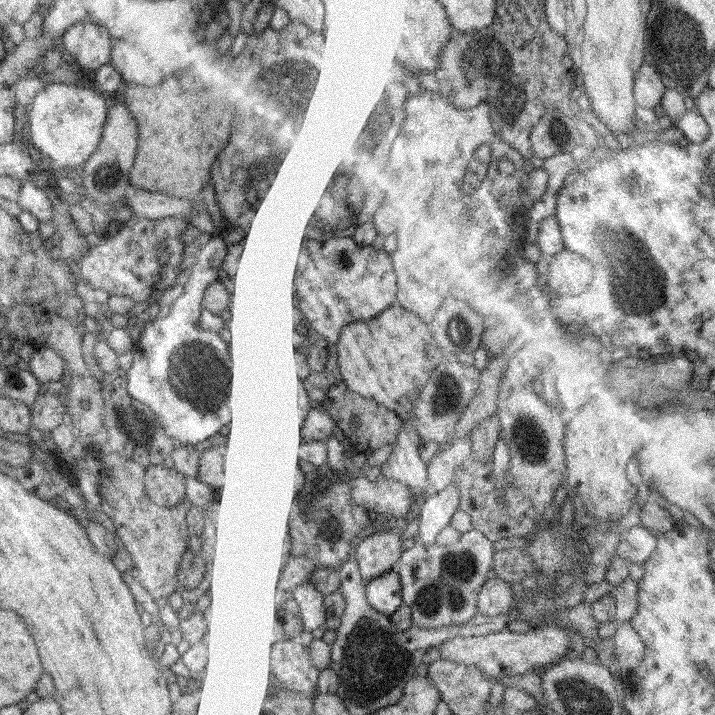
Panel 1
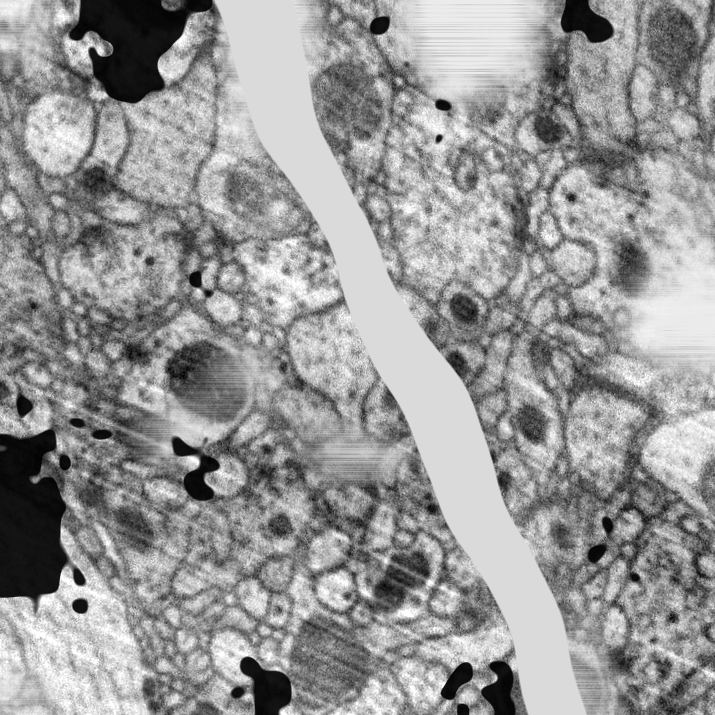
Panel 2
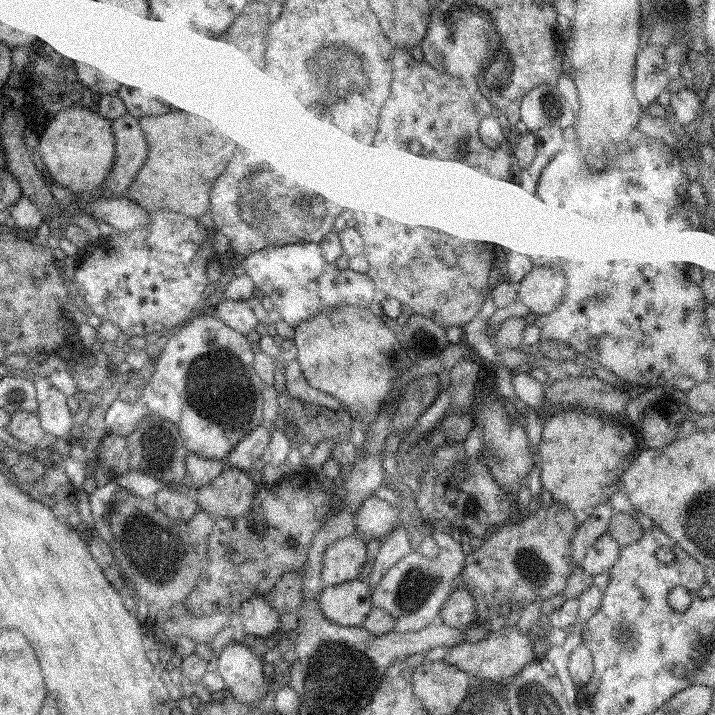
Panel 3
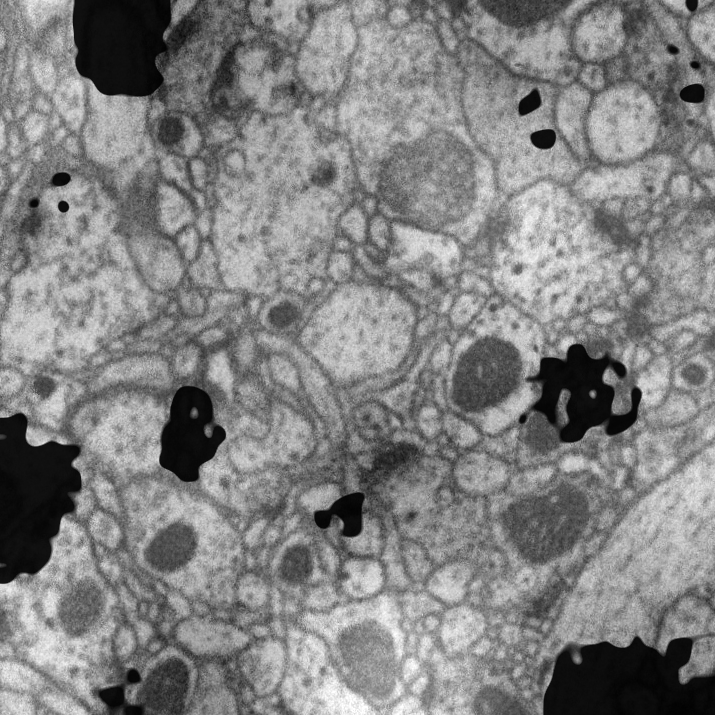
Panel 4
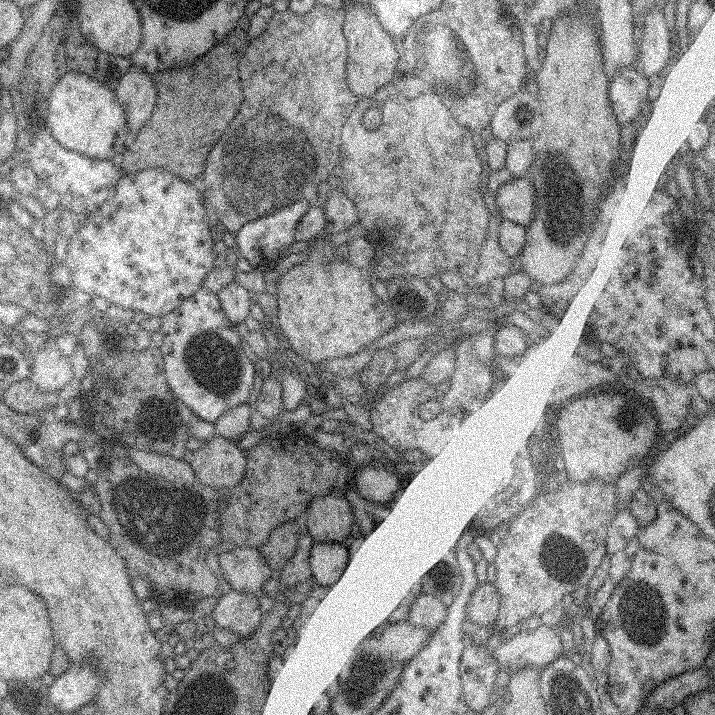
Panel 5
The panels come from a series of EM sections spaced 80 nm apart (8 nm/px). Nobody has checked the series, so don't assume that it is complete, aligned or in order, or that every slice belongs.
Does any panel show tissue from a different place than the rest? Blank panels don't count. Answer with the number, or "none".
none

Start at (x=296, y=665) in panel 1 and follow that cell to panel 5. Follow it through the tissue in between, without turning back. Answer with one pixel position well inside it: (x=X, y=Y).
(x=240, y=612)

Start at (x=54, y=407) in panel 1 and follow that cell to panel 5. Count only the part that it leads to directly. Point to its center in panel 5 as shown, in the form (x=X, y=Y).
(x=52, y=372)

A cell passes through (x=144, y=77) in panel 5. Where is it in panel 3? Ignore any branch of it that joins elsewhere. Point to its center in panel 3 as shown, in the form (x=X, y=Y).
(x=132, y=146)

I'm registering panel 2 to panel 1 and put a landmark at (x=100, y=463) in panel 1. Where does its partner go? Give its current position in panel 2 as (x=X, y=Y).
(x=92, y=471)

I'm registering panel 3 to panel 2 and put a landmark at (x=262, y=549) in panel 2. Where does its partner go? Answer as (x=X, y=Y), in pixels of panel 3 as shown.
(x=270, y=569)

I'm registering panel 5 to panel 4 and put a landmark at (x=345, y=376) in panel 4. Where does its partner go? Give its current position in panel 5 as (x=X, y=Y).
(x=347, y=361)

